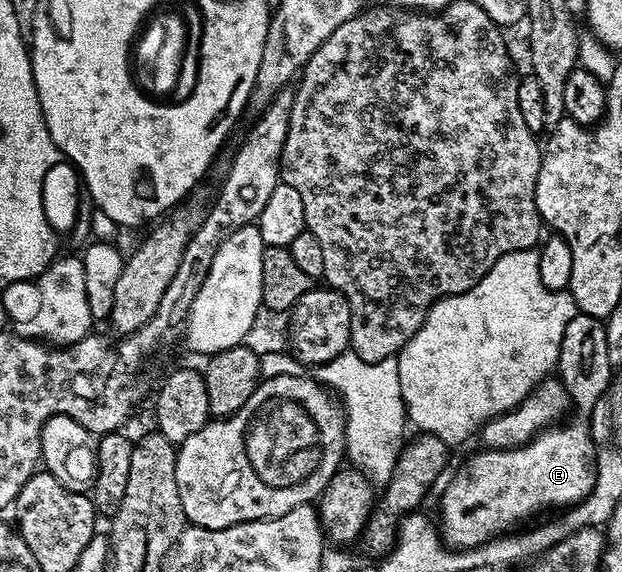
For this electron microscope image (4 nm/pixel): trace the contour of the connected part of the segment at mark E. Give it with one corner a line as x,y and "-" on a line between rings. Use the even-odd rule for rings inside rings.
572,418
546,427
522,446
514,446
510,450
479,449
474,462
468,463
447,484
446,491
442,494
440,535
445,545
455,550
471,549
521,527
525,518
530,518
541,510
557,511
559,508
576,506
585,500
588,492
592,492
592,484
596,484
596,445
594,446
594,438
590,435
589,424
582,418

